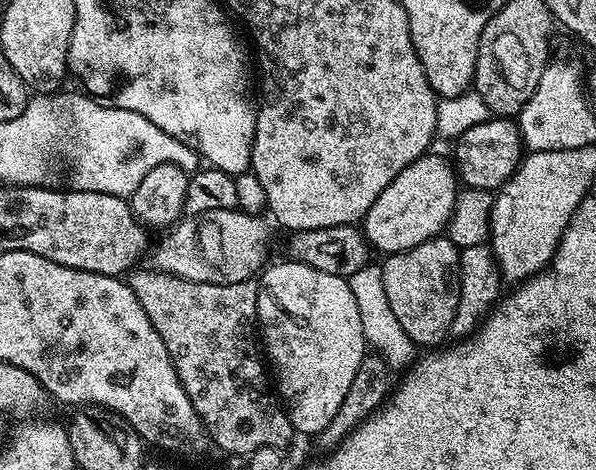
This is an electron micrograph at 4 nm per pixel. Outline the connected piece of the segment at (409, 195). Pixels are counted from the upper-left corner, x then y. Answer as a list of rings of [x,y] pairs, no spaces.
[[[429,151],[424,156],[414,159],[406,171],[402,171],[374,199],[374,207],[364,216],[362,232],[365,241],[380,255],[401,253],[426,239],[441,236],[445,232],[449,215],[456,202],[458,177],[453,166],[448,165],[436,154]]]

